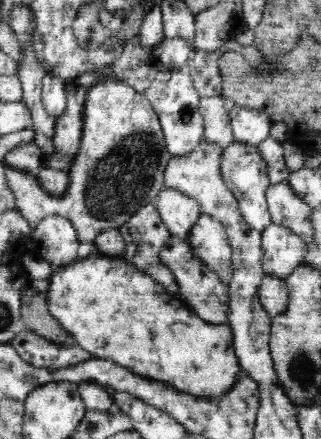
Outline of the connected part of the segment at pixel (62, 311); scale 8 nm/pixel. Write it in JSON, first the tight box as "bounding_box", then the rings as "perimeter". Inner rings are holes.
{"bounding_box":[48,253,242,401],"perimeter":[[[99,253],[85,260],[81,259],[76,264],[55,268],[56,271],[50,281],[50,295],[48,296],[49,308],[51,314],[71,333],[71,336],[83,346],[89,354],[103,358],[103,360],[113,360],[119,366],[125,364],[125,368],[133,370],[133,373],[145,377],[151,381],[165,383],[180,393],[185,393],[198,399],[209,399],[220,401],[227,396],[234,388],[238,376],[241,374],[242,366],[239,357],[236,355],[234,347],[234,332],[228,322],[207,322],[197,316],[197,313],[179,296],[178,293],[171,292],[165,288],[158,280],[155,280],[150,274],[139,270],[134,265],[129,264],[123,258],[113,258],[103,256]]]}

